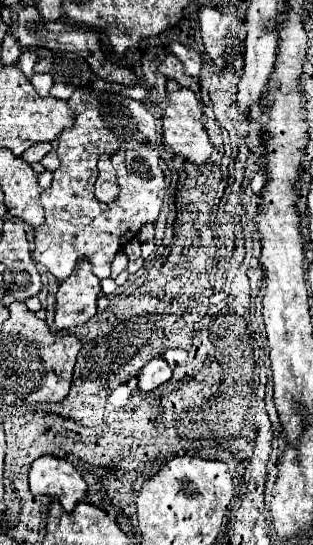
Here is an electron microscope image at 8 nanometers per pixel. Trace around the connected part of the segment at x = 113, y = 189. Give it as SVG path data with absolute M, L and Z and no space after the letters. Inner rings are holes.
M107 154L99 156L99 178L95 184L95 196L99 202L113 202L119 194L119 184L117 184L117 176L113 166L111 166L110 158Z

